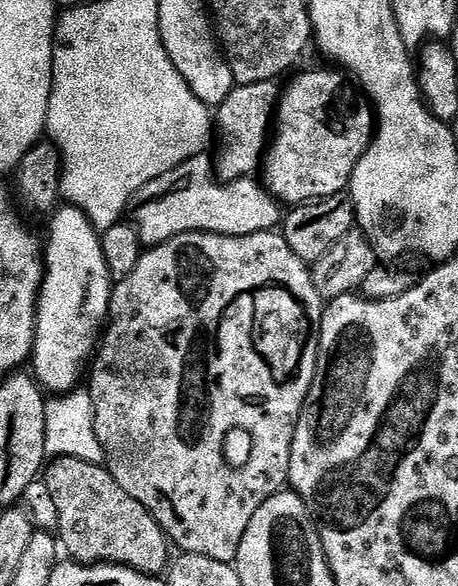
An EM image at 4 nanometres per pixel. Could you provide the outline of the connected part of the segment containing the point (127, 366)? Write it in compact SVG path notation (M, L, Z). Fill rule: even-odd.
M208 231L181 233L161 245L146 248L133 273L114 284L109 318L89 367L89 390L97 441L101 441L103 463L108 473L149 511L167 534L168 540L180 547L180 552L234 564L237 549L241 549L241 537L245 537L245 529L249 529L253 513L257 513L269 497L288 486L295 426L315 380L324 306L325 301L315 288L308 264L303 263L301 257L289 249L282 234L275 231L252 235L214 235Z

